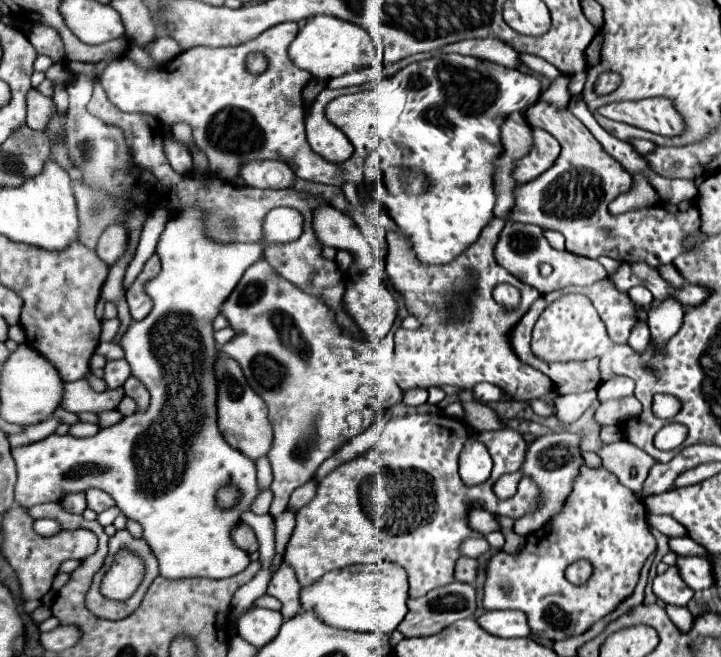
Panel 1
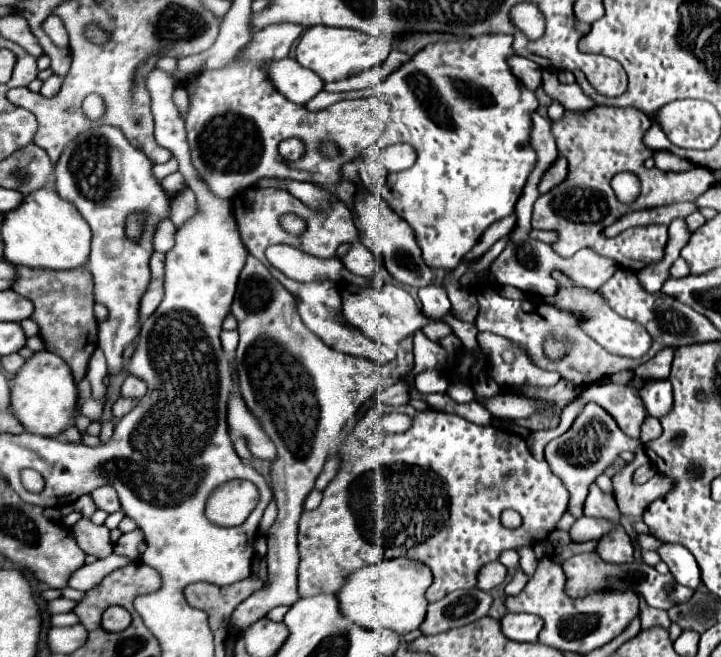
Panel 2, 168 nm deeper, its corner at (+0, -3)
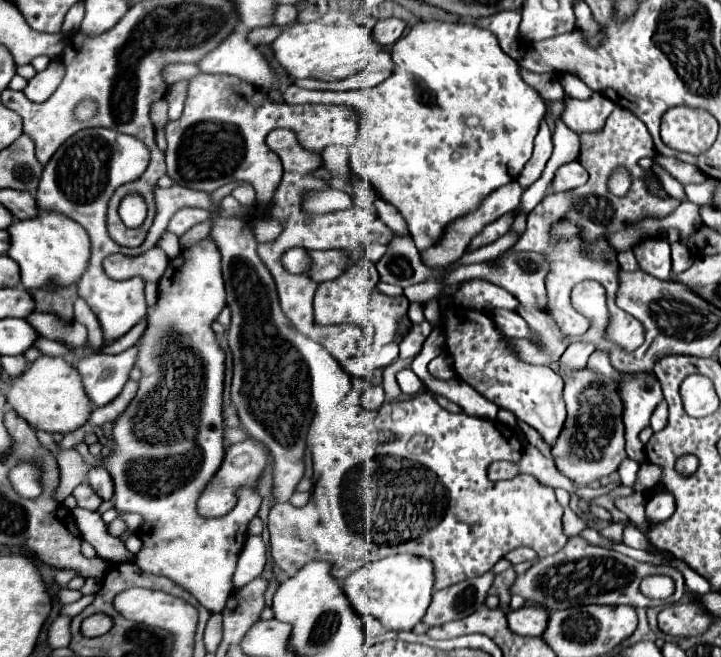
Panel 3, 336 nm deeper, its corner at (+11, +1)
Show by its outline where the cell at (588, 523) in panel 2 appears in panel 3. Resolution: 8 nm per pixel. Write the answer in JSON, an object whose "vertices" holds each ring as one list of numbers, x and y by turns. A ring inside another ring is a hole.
{"vertices":[[663,491,663,493,655,495,647,502,645,507,645,519,647,523,651,521,665,521,675,511,675,499,673,499,671,493]]}

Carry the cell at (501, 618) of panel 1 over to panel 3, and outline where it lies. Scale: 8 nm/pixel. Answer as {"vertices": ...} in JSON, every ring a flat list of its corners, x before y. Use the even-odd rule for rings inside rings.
{"vertices":[[523,607,519,611,509,611,507,621,509,627,517,635,543,635,547,629,549,613,541,607]]}

